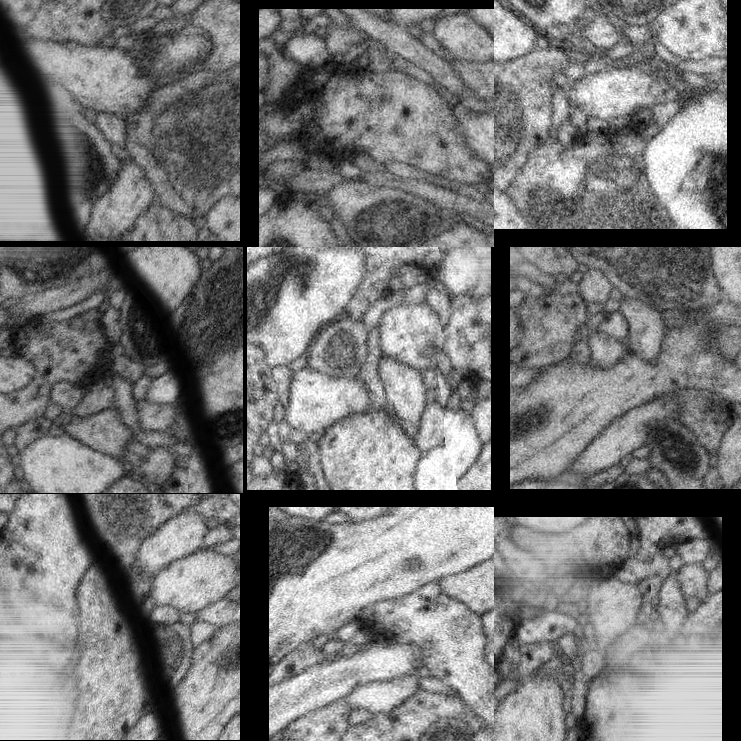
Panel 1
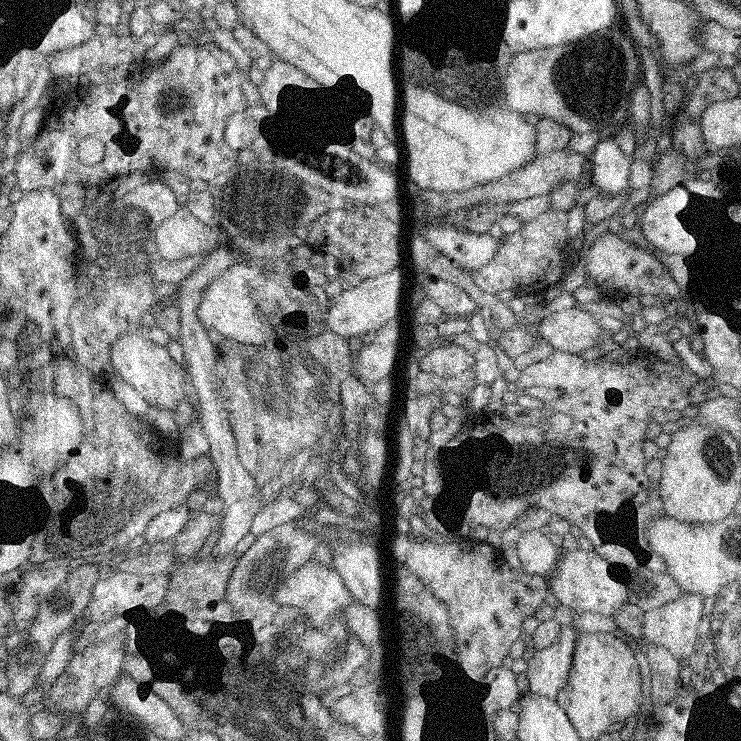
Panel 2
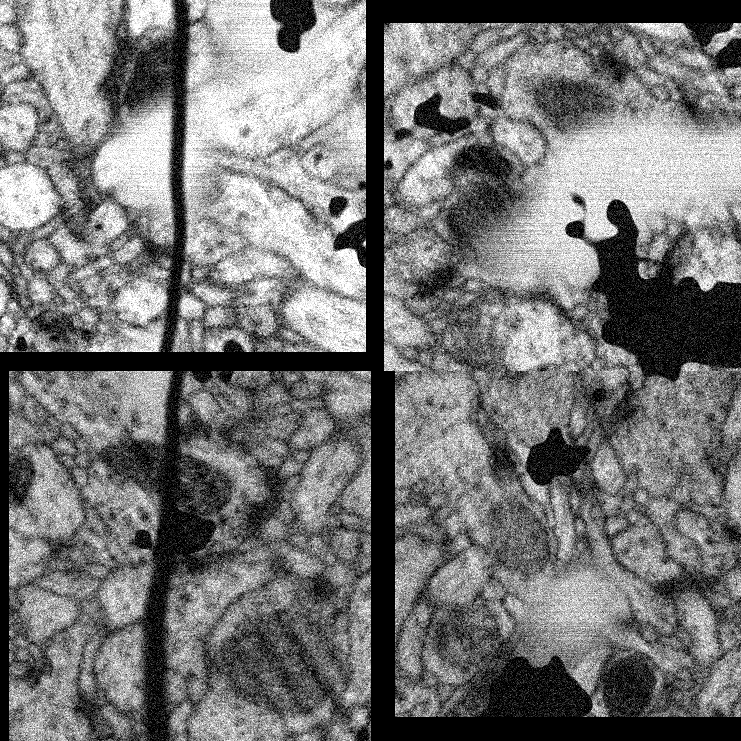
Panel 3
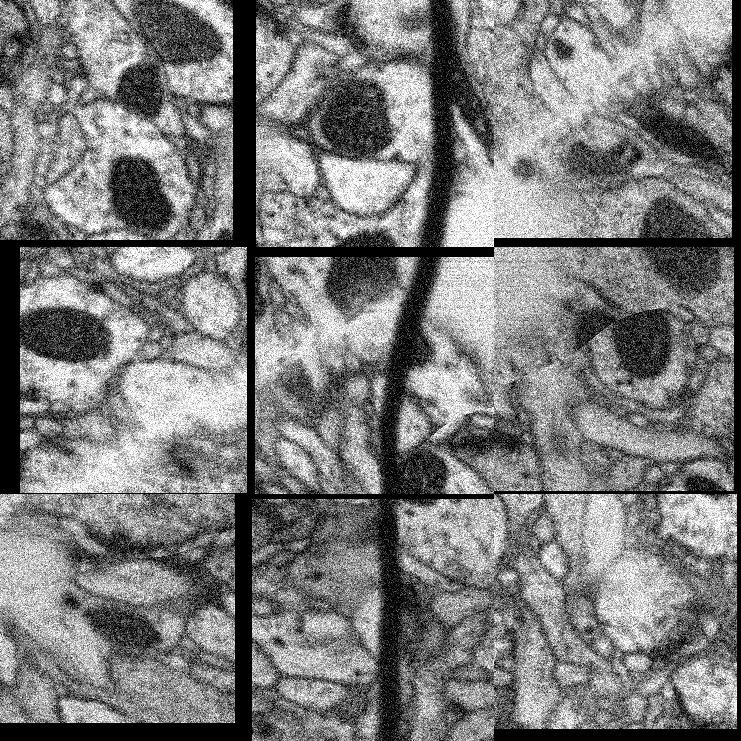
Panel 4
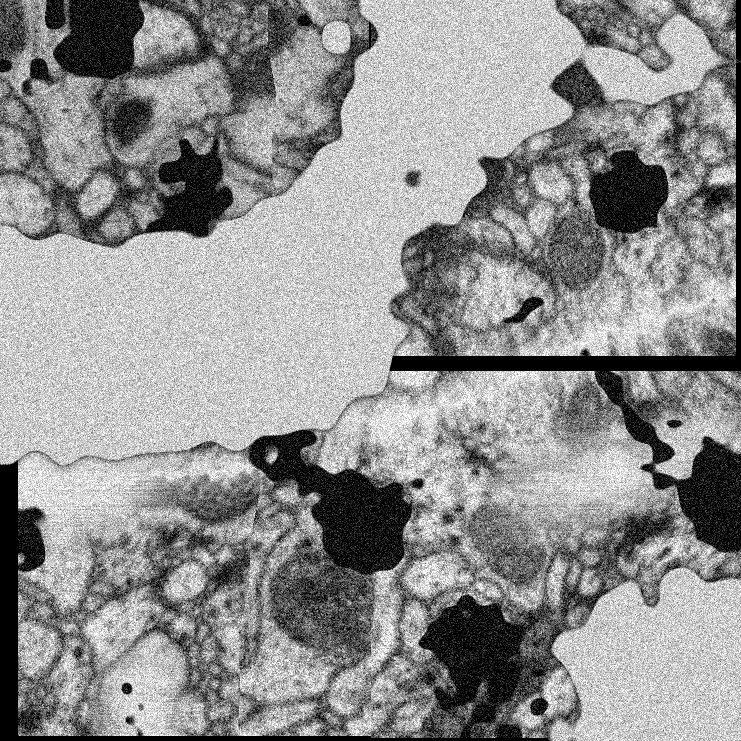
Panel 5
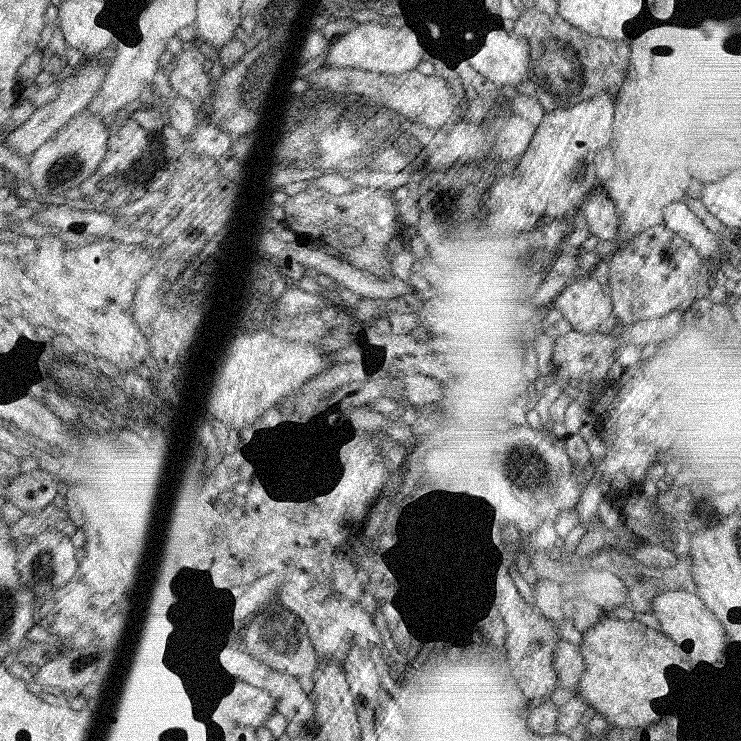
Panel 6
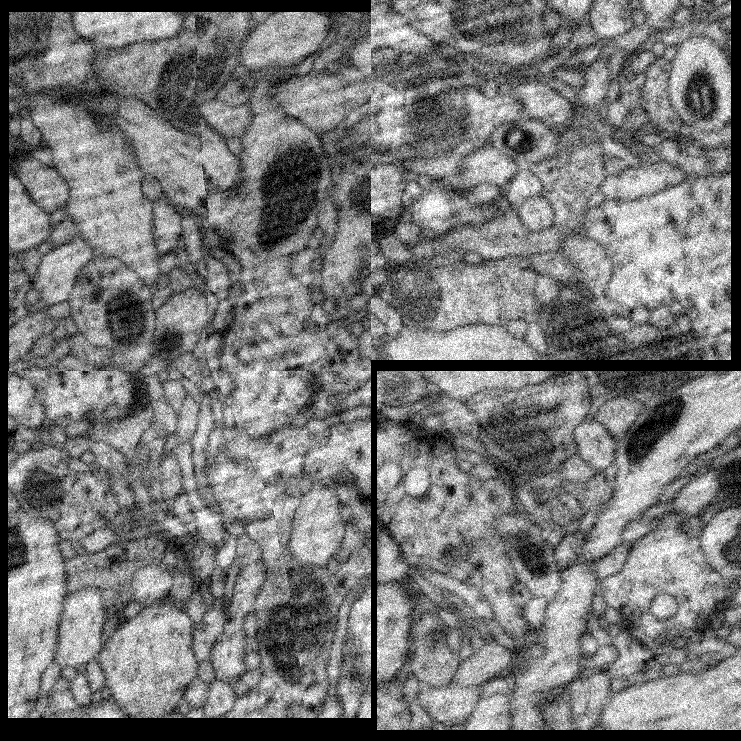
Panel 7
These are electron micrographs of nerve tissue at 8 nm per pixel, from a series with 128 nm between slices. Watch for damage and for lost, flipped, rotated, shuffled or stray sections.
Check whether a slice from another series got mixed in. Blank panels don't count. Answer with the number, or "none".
4

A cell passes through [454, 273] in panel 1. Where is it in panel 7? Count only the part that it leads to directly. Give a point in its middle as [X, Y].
[151, 586]

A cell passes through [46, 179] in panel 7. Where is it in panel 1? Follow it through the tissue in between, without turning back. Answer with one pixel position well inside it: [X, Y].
[9, 374]

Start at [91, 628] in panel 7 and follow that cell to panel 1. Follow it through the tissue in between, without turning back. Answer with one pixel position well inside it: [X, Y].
[416, 335]

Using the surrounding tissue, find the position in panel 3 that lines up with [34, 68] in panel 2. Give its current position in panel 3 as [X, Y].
[739, 86]

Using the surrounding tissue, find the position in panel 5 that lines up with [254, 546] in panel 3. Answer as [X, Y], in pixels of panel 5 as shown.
[288, 493]

